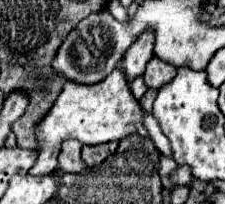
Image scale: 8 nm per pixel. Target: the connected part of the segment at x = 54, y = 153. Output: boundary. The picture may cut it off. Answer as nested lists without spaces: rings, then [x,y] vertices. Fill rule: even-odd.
[[[114,68],[104,80],[96,84],[76,84],[70,80],[64,84],[64,90],[56,98],[48,114],[36,124],[36,140],[40,156],[30,174],[42,176],[54,172],[58,168],[58,154],[64,140],[76,138],[82,144],[96,146],[110,140],[122,140],[128,134],[148,136],[146,128],[142,126],[140,104],[132,96],[120,68]]]

